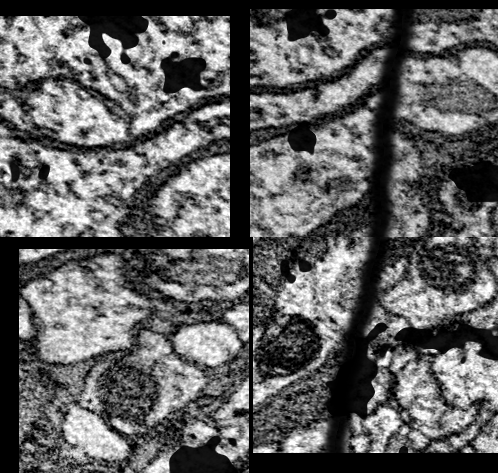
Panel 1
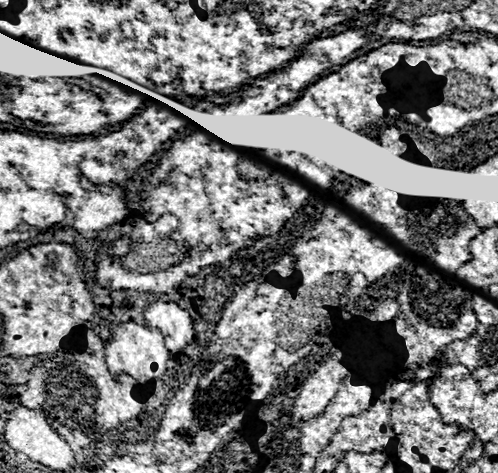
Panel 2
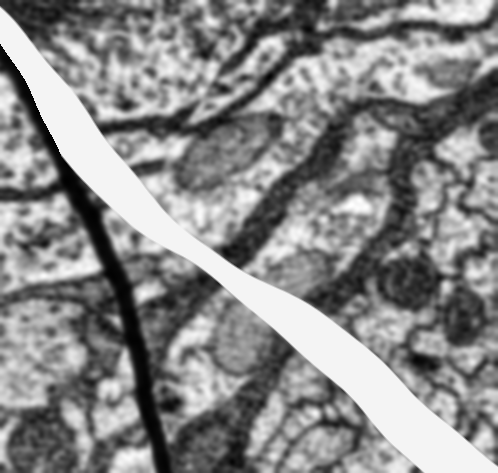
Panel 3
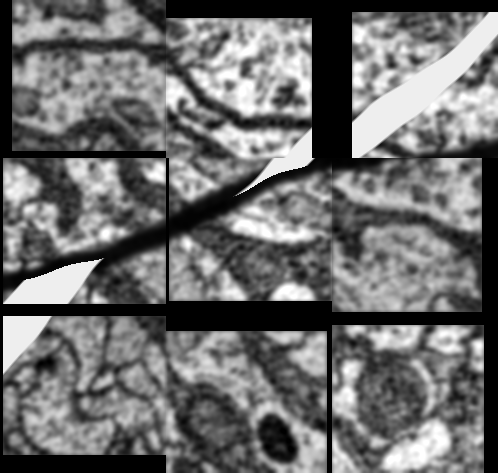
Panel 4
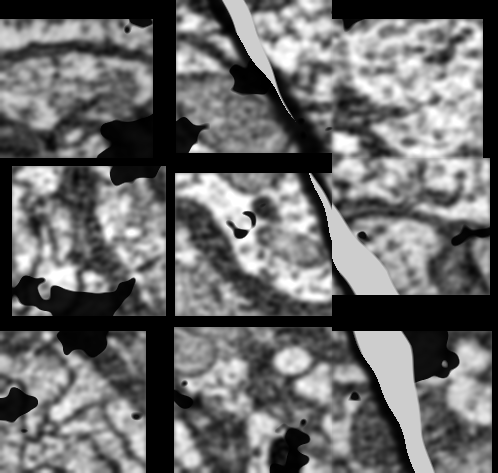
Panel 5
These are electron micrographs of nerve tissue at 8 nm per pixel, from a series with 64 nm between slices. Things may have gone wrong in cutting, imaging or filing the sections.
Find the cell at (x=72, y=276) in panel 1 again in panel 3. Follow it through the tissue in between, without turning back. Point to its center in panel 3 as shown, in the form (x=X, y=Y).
(x=21, y=350)

